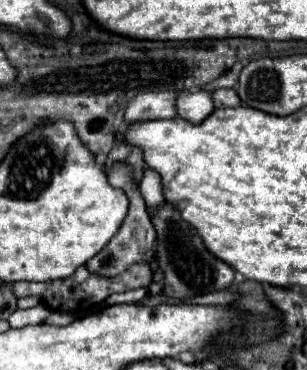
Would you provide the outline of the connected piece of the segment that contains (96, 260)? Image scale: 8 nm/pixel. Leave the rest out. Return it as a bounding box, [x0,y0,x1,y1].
[88,172,156,276]

